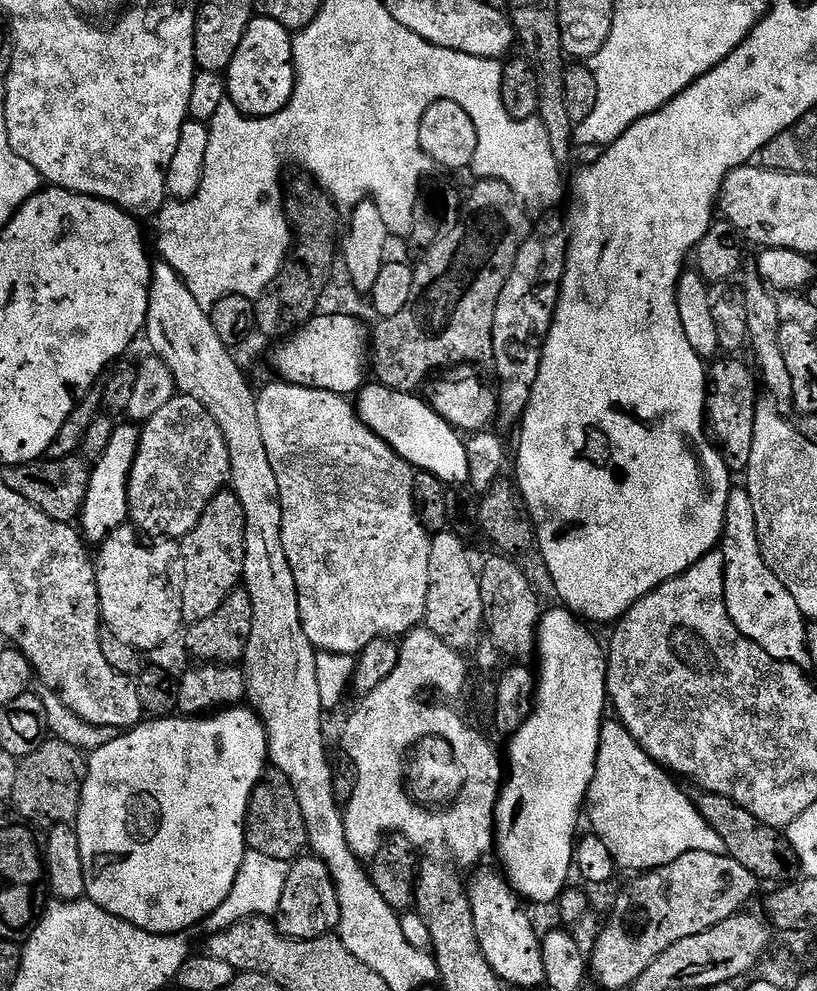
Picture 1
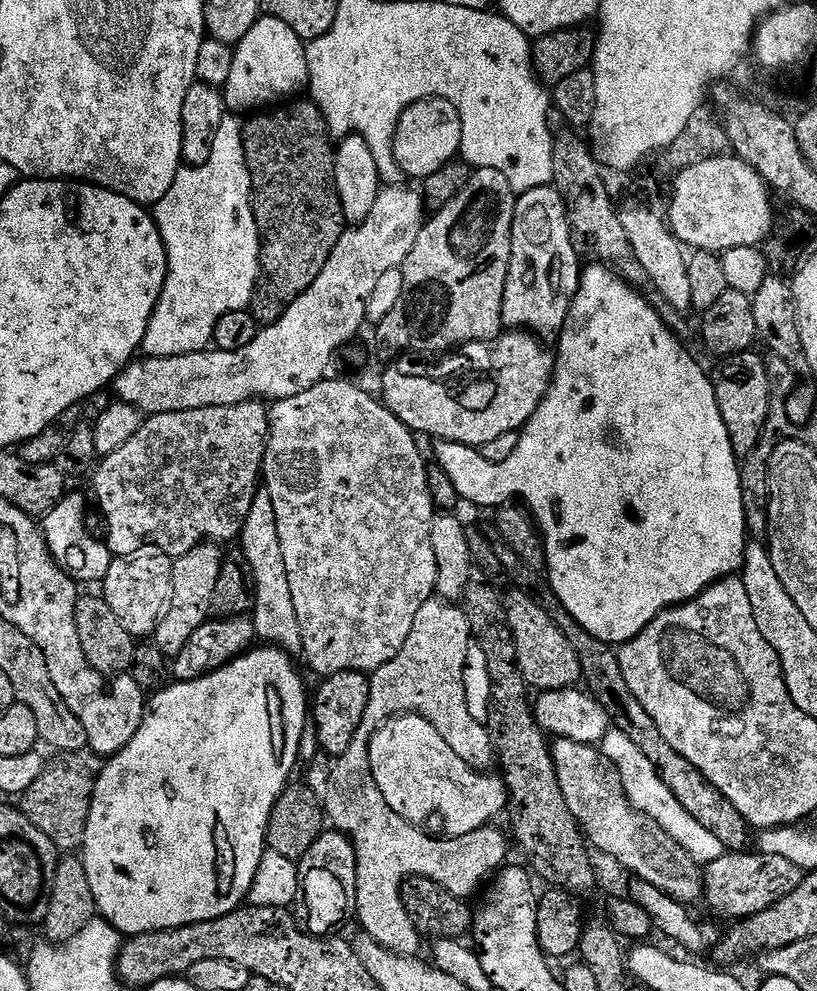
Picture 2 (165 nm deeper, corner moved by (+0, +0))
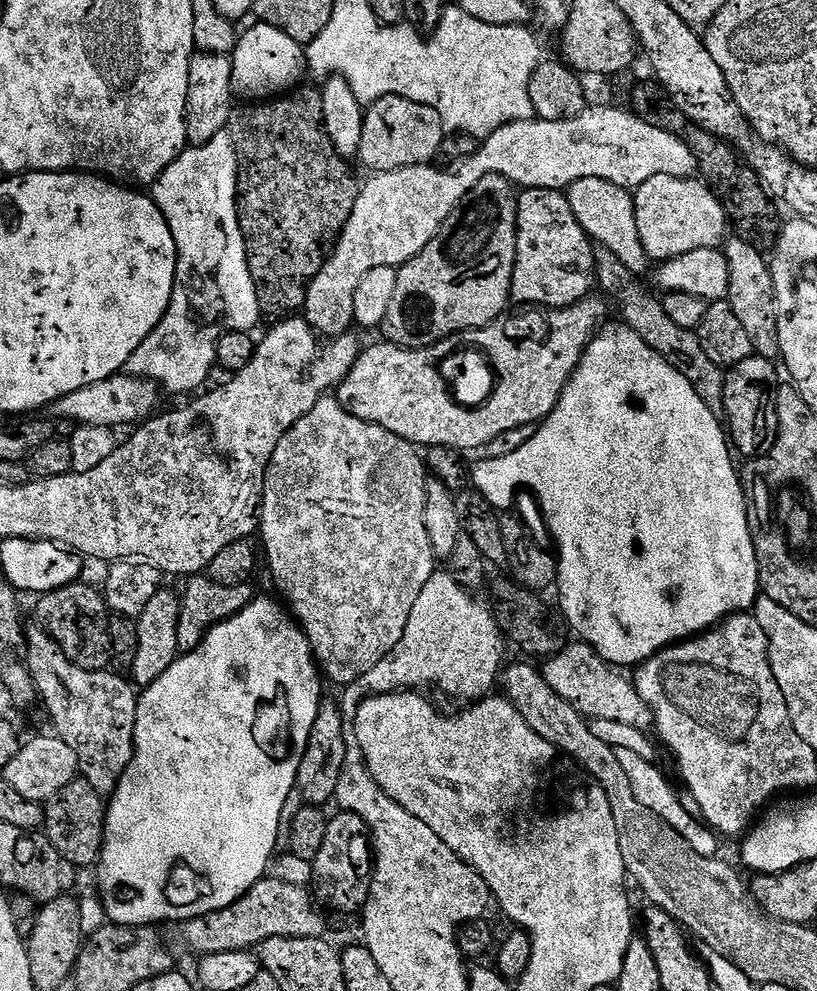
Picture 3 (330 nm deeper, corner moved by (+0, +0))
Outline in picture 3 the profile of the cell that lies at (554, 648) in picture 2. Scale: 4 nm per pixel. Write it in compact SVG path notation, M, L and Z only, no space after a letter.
M583 642L575 643L568 644L565 648L563 645L553 656L547 657L543 661L542 671L546 682L550 686L550 690L554 690L554 694L558 694L558 698L570 702L570 706L574 706L574 710L578 710L581 716L587 718L589 721L626 722L626 726L634 726L634 730L651 733L654 728L652 711L650 710L650 706L646 706L642 694L638 694L635 683L629 677L627 680L620 673L623 671L614 670L613 665L606 663L588 644Z

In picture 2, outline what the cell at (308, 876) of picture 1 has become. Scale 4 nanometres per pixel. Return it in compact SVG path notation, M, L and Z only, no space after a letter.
M326 830L306 850L298 862L298 894L294 905L294 920L309 936L327 937L339 924L344 924L356 910L356 855L352 841L343 832Z

